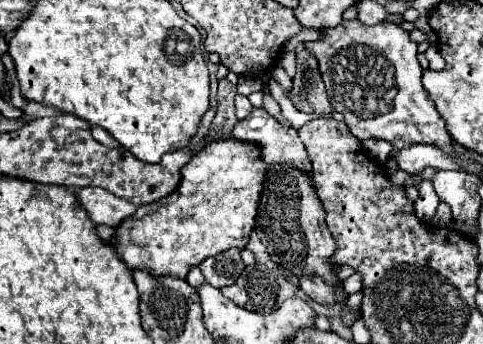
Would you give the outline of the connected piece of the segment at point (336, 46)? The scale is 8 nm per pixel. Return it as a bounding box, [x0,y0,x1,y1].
[305,20,453,152]

